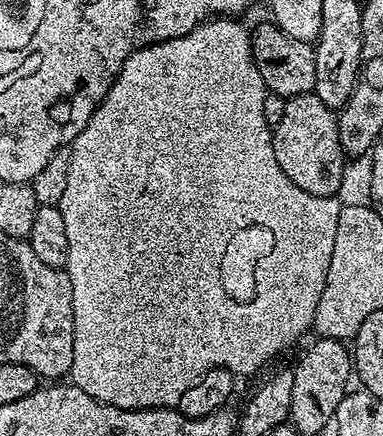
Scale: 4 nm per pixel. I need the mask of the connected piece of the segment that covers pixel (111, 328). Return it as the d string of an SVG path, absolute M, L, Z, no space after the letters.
M213 16L200 25L194 27L186 36L171 38L165 42L156 42L152 46L147 46L141 50L136 50L122 64L110 92L104 94L100 101L100 107L92 113L86 128L77 136L70 149L70 172L66 172L66 189L62 191L60 201L60 211L66 220L66 236L70 243L70 256L68 257L67 271L70 276L70 284L74 288L74 364L70 375L71 385L82 388L86 396L94 396L94 400L110 404L114 408L123 410L149 410L150 408L169 408L179 407L182 396L186 393L186 388L190 388L206 372L214 368L226 368L230 373L237 376L252 374L255 370L263 371L268 361L275 354L280 354L291 342L296 342L304 333L313 329L315 320L315 310L322 297L322 290L326 287L327 268L330 267L330 258L334 253L334 238L337 235L338 216L342 207L339 197L333 196L310 196L310 192L302 192L282 168L278 168L278 159L274 157L274 144L272 143L272 127L266 124L266 116L262 116L262 100L265 96L264 81L262 76L258 76L258 68L252 59L252 35L249 27L244 27L240 20L232 16Z

